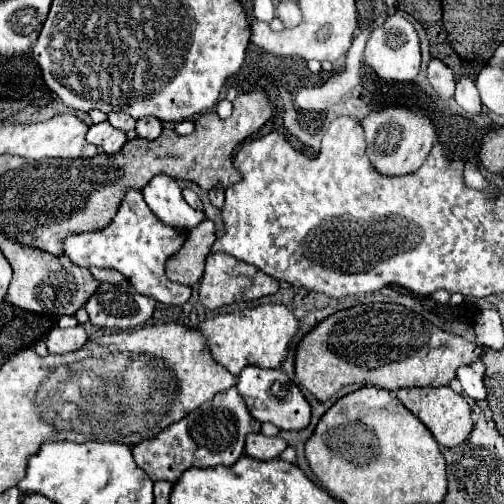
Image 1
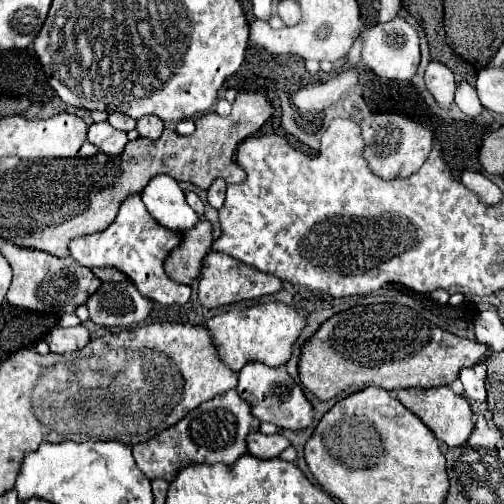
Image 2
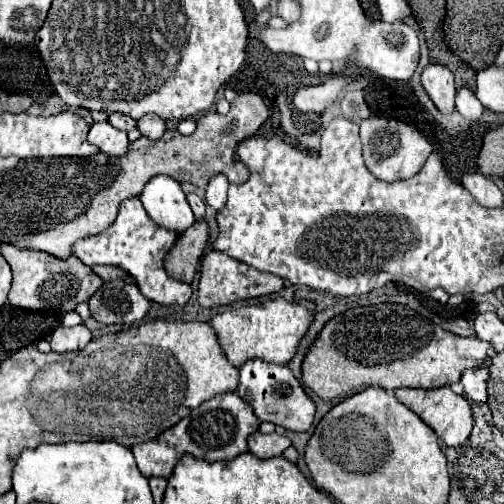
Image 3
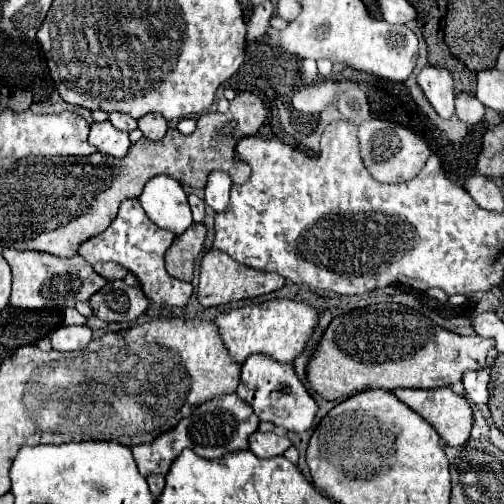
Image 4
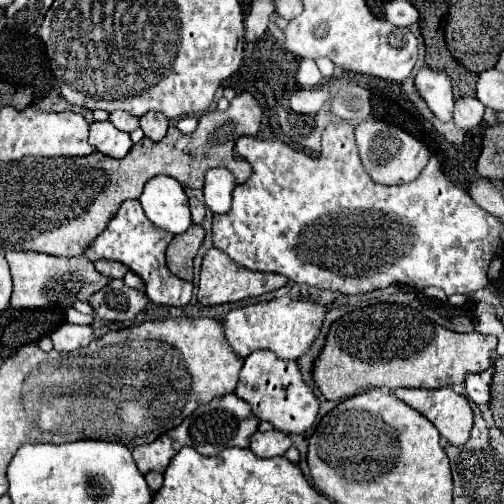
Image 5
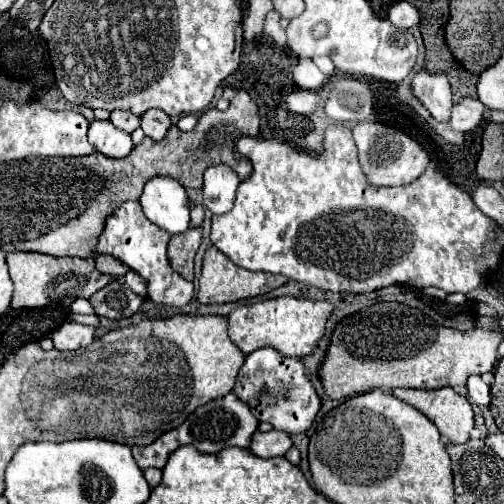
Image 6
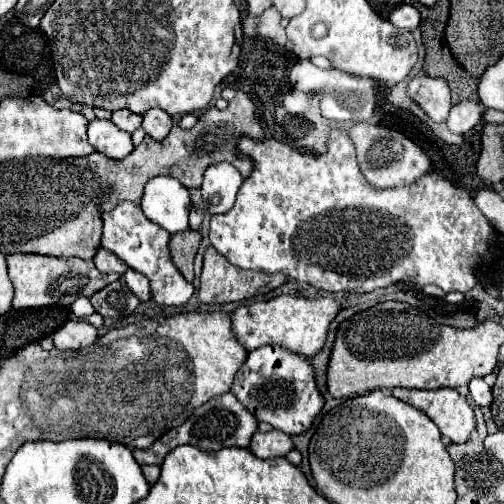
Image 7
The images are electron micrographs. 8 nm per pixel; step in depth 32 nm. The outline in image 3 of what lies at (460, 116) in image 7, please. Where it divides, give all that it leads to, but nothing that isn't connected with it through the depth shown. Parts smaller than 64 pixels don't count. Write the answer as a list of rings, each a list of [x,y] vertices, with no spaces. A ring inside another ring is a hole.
[[[462,88],[456,94],[456,110],[470,122],[478,122],[480,116],[484,114],[484,106],[480,104],[480,100],[476,98],[476,94],[468,88]]]

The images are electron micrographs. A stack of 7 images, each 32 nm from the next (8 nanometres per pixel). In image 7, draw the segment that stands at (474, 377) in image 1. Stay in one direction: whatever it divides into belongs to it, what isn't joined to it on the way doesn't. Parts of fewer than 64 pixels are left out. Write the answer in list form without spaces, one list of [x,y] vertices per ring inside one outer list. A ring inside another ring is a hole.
[[[474,378],[468,388],[470,388],[470,396],[476,406],[484,408],[484,406],[492,404],[492,386],[486,384],[484,378]]]

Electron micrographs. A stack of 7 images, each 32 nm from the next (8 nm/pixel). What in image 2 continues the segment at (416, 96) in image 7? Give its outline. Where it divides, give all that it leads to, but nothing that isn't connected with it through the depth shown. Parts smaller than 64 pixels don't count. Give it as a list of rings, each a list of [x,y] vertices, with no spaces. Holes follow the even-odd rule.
[[[430,62],[426,72],[424,72],[424,82],[426,82],[426,88],[432,92],[434,100],[442,108],[452,106],[454,92],[456,92],[456,82],[454,82],[454,74],[450,72],[450,68],[446,68],[440,62]]]

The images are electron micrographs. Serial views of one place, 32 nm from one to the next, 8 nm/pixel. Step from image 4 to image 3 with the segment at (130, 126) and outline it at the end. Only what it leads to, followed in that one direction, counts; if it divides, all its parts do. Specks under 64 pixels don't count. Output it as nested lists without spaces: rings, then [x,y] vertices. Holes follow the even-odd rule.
[[[110,114],[108,122],[110,122],[114,128],[124,130],[124,132],[130,132],[130,130],[136,128],[136,120],[132,120],[132,118],[126,116],[126,114]]]

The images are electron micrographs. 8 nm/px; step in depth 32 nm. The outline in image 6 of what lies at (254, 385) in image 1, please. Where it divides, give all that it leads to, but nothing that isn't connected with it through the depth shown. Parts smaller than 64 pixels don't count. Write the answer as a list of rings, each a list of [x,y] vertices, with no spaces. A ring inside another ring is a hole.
[[[270,346],[258,348],[246,356],[246,362],[236,376],[236,386],[232,392],[244,404],[248,404],[250,412],[260,422],[270,422],[276,430],[282,430],[286,434],[306,432],[322,406],[322,400],[308,378],[308,370],[302,358],[282,356]]]

